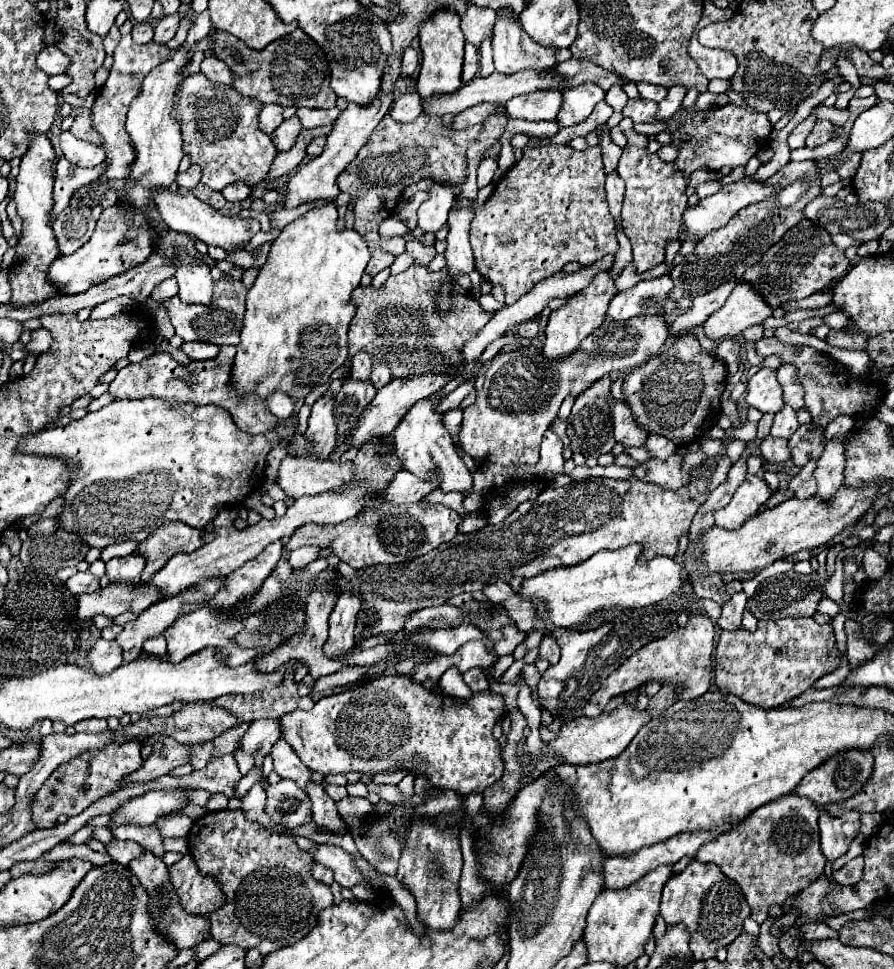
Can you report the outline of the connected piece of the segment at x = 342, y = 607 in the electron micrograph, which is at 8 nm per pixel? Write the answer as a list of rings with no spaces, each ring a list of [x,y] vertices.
[[[346,589],[330,613],[330,637],[324,645],[324,655],[334,657],[354,645],[356,637],[356,615],[360,613],[362,601],[352,589]]]

